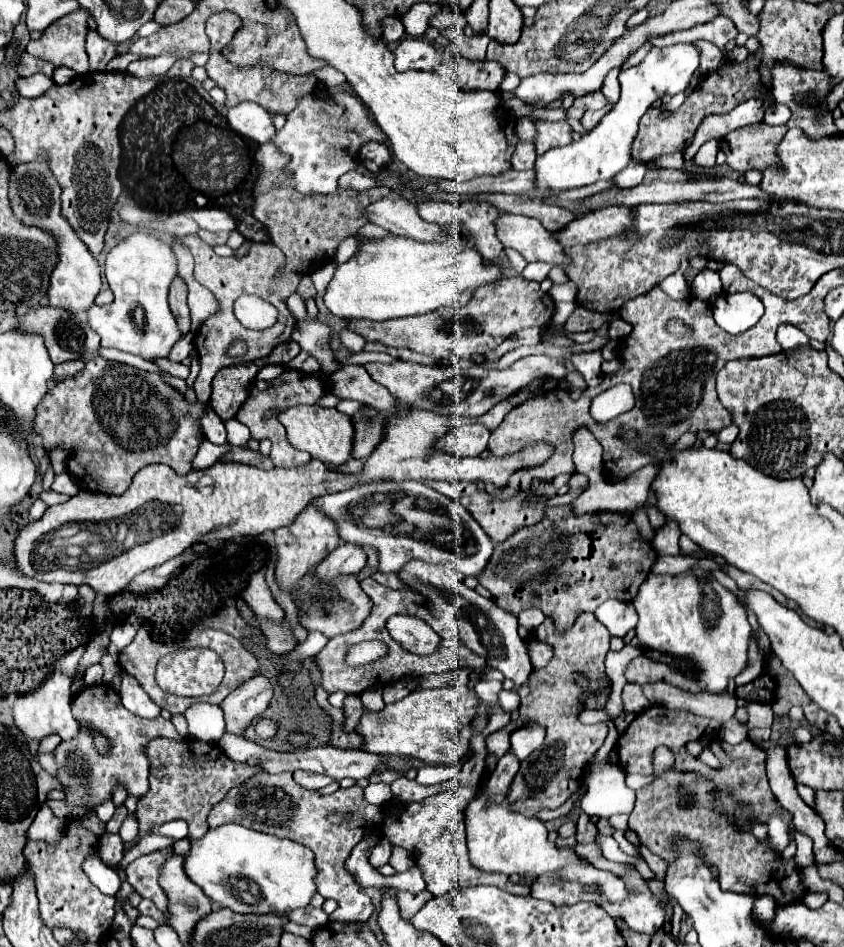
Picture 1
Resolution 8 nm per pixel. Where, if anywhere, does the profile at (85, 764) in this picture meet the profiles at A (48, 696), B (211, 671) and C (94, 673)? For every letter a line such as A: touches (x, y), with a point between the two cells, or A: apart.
A: touches (76, 720)
B: apart
C: touches (93, 685)

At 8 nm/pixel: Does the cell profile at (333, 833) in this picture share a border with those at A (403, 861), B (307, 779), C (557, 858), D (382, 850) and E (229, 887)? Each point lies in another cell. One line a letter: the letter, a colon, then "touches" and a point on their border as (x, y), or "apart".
A: touches (407, 851)
B: touches (302, 785)
C: touches (467, 848)
D: touches (387, 839)
E: touches (277, 837)

